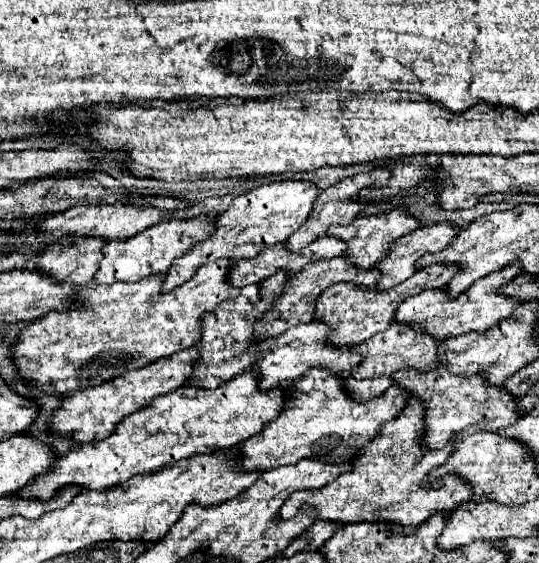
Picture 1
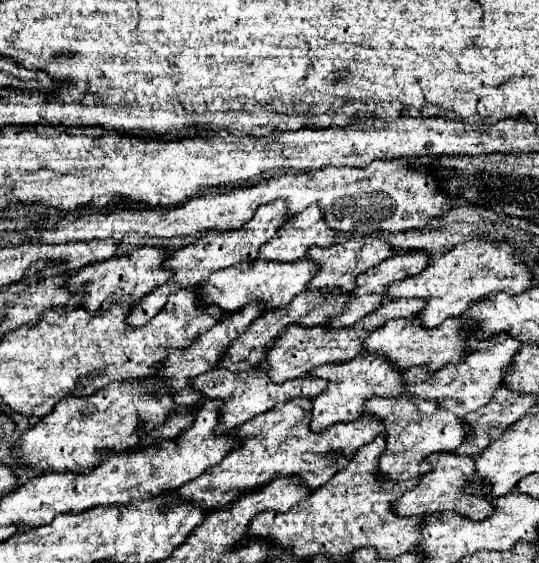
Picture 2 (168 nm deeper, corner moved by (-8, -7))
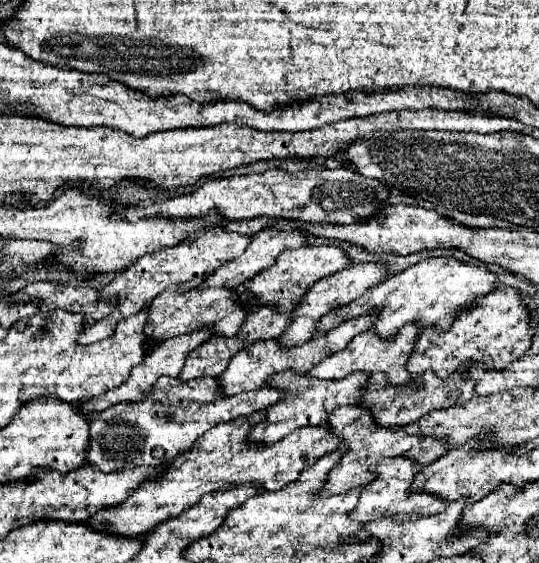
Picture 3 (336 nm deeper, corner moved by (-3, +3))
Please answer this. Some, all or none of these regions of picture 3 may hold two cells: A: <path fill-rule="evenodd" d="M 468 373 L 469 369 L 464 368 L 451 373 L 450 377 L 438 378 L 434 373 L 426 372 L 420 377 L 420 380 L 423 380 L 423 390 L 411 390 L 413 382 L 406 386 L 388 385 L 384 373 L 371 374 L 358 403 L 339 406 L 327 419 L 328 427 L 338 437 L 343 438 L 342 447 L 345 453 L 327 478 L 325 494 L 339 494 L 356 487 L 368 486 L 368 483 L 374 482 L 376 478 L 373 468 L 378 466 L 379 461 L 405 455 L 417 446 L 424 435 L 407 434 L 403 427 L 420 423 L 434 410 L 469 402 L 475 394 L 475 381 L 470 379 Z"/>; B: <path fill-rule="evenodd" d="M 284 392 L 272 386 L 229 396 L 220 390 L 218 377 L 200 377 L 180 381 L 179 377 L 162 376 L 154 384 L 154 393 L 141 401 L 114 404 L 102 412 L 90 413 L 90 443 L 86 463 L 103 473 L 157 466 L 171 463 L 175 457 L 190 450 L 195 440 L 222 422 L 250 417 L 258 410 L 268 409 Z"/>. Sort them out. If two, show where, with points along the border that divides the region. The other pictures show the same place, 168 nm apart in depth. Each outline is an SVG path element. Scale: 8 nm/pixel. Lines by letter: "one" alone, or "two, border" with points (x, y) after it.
A: two, border (357, 404), (361, 404), (378, 424), (383, 426), (400, 425), (402, 427)
B: one

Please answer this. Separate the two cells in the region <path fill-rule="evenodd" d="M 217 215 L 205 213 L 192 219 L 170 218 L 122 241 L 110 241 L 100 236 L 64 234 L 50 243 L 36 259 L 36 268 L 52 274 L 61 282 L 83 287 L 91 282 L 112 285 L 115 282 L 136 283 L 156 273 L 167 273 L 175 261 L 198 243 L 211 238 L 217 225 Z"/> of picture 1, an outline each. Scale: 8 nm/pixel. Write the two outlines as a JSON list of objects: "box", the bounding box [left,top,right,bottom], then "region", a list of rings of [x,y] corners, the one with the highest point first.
[{"box":[93,213,217,285],"region":[[[210,213],[192,219],[170,218],[122,241],[108,240],[103,247],[103,258],[93,282],[99,285],[112,285],[115,282],[136,283],[149,275],[167,273],[175,259],[187,253],[192,246],[205,241],[205,238],[211,238],[217,219],[217,215]]]},{"box":[36,234,108,287],"region":[[[64,234],[36,259],[36,268],[61,282],[83,287],[93,282],[108,240],[100,236]]]}]

